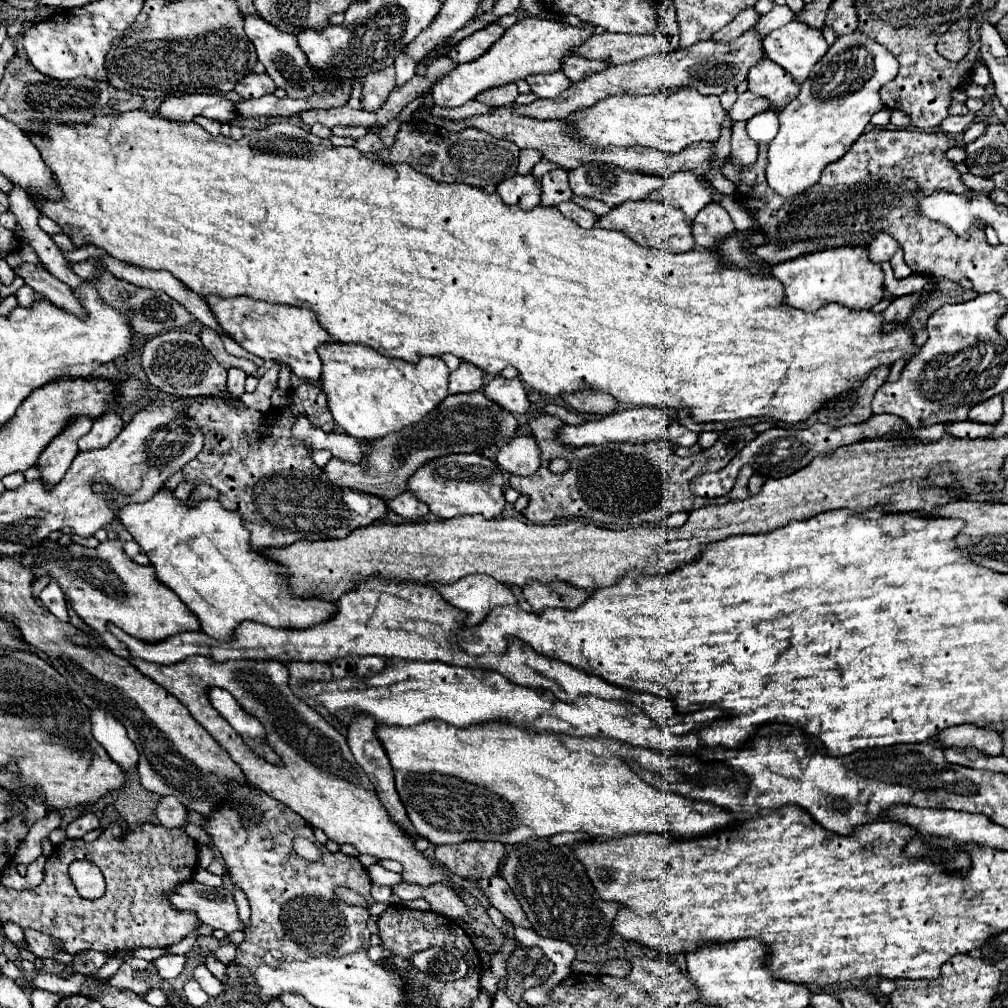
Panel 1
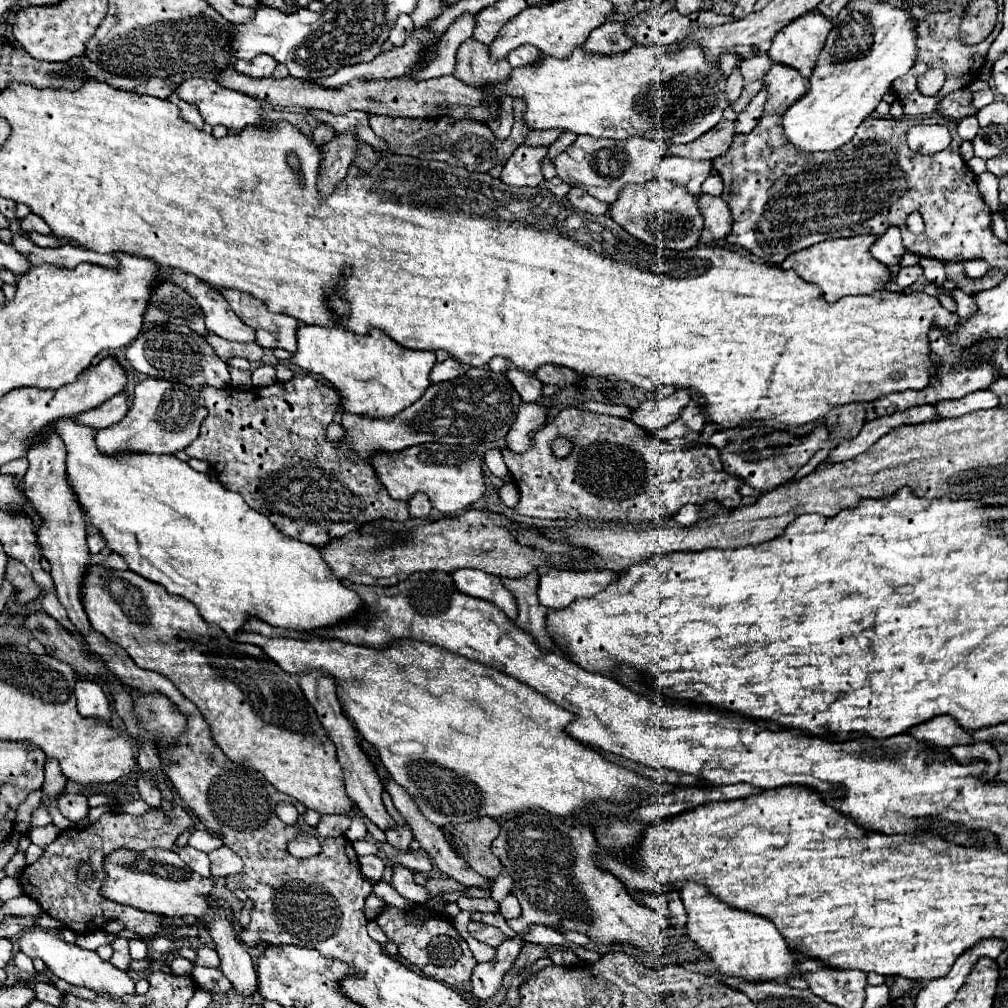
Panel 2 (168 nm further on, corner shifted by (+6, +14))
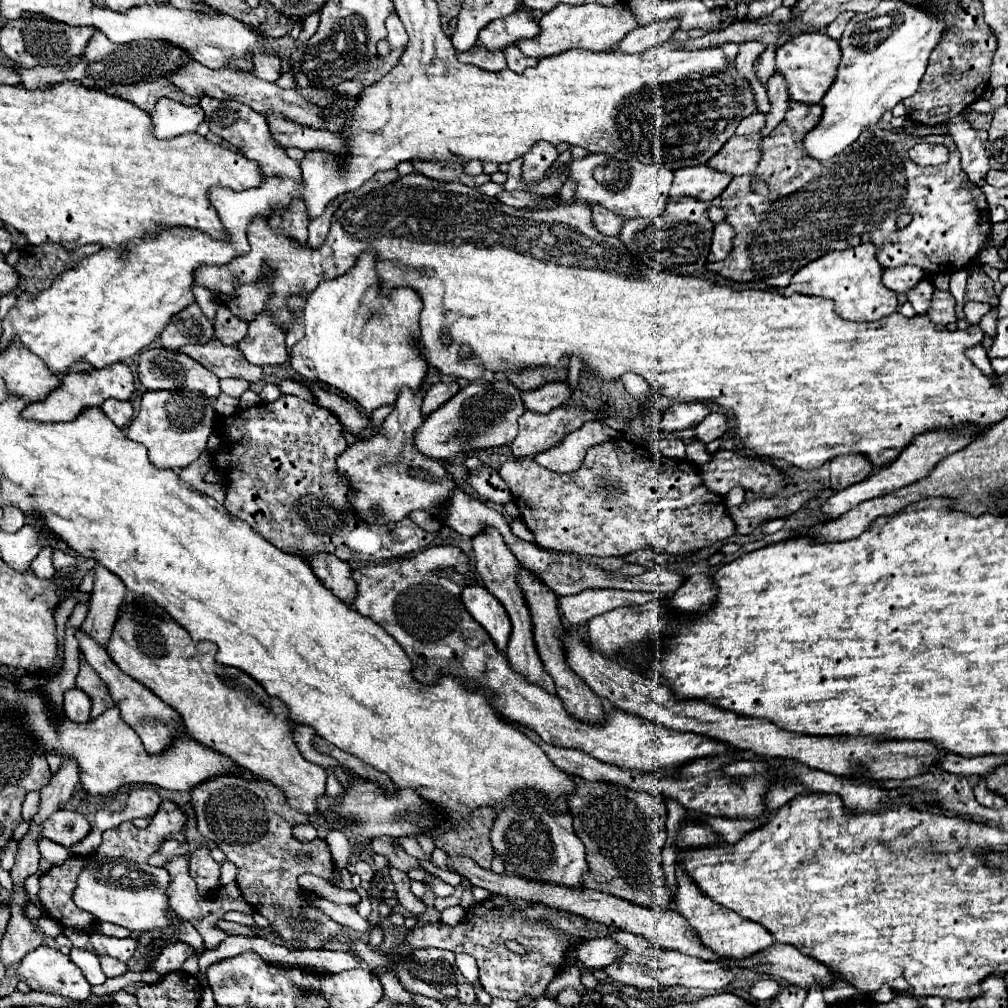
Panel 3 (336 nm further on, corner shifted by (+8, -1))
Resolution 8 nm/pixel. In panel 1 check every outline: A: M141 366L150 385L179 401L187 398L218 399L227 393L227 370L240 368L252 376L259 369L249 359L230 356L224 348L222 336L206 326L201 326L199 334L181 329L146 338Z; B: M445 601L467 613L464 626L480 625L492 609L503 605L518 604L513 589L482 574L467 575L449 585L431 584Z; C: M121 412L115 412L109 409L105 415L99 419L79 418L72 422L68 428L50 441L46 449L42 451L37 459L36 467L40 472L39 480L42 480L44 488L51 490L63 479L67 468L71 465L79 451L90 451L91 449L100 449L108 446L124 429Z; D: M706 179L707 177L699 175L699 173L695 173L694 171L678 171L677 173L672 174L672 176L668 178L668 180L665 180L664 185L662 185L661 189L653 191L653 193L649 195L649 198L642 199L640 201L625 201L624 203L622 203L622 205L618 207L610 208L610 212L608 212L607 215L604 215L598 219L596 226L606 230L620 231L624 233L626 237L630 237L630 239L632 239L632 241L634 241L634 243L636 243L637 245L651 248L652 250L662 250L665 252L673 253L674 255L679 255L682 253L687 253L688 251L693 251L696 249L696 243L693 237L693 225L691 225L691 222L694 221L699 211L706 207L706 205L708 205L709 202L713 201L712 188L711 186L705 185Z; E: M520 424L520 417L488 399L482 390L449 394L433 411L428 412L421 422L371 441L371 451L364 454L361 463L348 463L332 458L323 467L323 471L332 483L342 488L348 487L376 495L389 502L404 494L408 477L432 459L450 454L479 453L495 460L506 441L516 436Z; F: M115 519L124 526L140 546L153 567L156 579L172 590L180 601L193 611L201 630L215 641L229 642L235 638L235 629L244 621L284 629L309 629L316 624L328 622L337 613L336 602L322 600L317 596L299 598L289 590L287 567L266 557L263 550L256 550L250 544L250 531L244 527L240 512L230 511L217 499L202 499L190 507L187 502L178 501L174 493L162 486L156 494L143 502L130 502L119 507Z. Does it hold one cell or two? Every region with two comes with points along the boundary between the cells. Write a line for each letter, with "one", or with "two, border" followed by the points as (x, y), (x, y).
A: two, border (199, 334), (198, 336), (203, 347), (221, 366), (227, 369)
B: one
C: two, border (93, 420), (91, 427), (76, 442), (79, 450)
D: two, border (648, 198), (665, 201), (679, 208), (690, 222)
E: one
F: one

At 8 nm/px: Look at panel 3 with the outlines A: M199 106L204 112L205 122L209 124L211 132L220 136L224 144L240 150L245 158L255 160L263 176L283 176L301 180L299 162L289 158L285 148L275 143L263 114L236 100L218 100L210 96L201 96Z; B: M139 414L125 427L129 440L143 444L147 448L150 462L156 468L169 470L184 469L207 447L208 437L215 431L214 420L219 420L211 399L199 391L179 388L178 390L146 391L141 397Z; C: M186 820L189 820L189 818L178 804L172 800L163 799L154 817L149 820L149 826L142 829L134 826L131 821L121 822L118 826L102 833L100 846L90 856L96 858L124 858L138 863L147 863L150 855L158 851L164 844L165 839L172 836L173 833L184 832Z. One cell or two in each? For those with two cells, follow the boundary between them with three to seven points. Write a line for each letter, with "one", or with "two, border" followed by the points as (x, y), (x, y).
A: one
B: one
C: one

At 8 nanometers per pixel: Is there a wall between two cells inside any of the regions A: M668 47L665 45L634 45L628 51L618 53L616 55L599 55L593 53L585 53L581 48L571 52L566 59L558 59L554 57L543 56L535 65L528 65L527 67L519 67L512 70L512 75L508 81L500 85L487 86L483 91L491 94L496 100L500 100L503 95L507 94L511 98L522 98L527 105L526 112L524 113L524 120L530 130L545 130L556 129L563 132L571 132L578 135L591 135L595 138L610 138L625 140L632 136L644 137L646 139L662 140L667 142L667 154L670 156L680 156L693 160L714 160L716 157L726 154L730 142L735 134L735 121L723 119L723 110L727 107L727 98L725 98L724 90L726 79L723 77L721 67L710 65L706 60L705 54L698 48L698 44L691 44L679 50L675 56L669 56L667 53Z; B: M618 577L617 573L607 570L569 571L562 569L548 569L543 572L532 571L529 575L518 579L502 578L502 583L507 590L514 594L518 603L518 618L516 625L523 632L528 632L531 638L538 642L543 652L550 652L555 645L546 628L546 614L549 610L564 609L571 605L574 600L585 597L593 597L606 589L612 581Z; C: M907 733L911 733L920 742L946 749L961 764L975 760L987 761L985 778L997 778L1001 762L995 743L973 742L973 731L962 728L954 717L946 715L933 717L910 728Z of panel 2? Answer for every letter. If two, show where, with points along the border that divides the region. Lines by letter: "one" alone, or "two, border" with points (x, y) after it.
A: two, border (723, 120), (720, 120), (696, 139), (684, 143), (667, 142)
B: two, border (541, 572), (537, 582), (536, 593), (538, 600), (548, 610)
C: two, border (973, 742), (953, 745), (946, 749)

